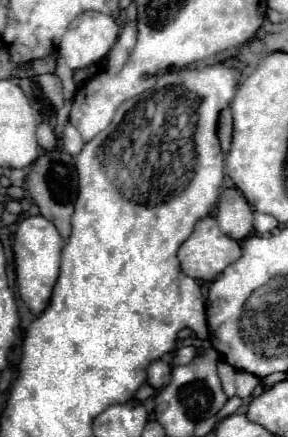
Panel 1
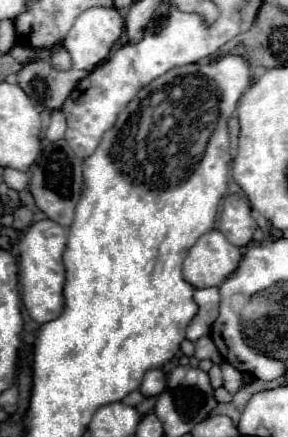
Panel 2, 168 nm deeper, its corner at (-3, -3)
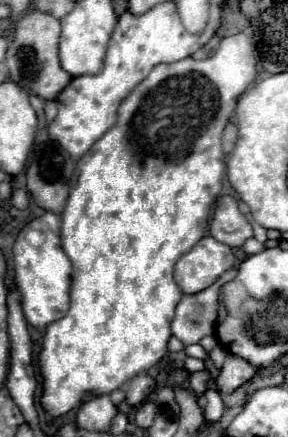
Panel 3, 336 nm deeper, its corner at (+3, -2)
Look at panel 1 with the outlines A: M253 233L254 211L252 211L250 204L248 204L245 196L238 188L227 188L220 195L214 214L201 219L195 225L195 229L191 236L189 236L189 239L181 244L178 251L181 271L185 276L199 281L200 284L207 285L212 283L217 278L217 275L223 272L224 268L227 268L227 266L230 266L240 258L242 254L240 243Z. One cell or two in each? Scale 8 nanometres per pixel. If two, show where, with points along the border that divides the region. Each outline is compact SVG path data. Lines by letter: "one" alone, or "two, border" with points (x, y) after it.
A: two, border (213, 214), (220, 230), (239, 243)

